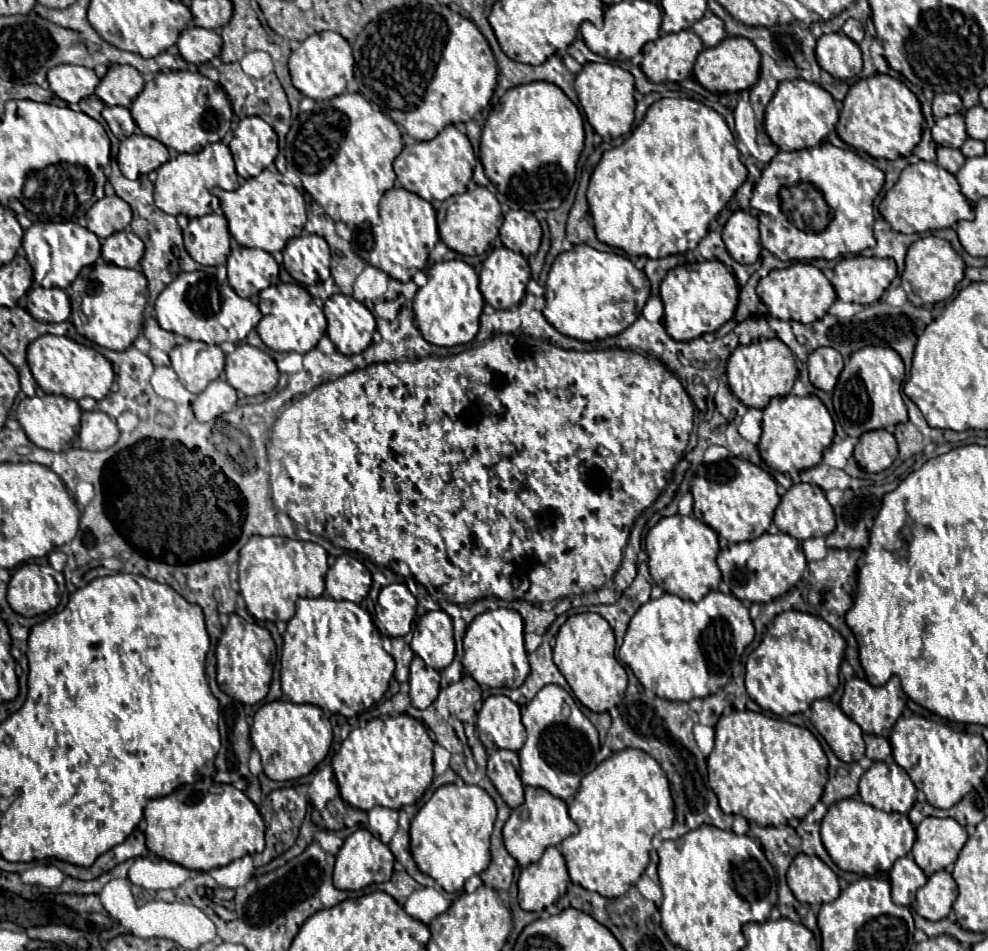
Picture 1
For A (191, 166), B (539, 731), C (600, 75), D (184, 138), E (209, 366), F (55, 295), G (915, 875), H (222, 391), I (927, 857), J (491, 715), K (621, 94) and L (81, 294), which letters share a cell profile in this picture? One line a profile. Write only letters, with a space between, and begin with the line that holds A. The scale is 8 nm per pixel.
A
B
C K
D
E
F
G
H
I
J
L

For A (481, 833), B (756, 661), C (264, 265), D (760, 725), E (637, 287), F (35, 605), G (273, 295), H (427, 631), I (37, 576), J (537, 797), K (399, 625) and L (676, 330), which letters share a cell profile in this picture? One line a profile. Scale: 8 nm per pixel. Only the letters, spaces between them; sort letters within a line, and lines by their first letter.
A
B
C
D
E
F I
G
H
J
K
L

